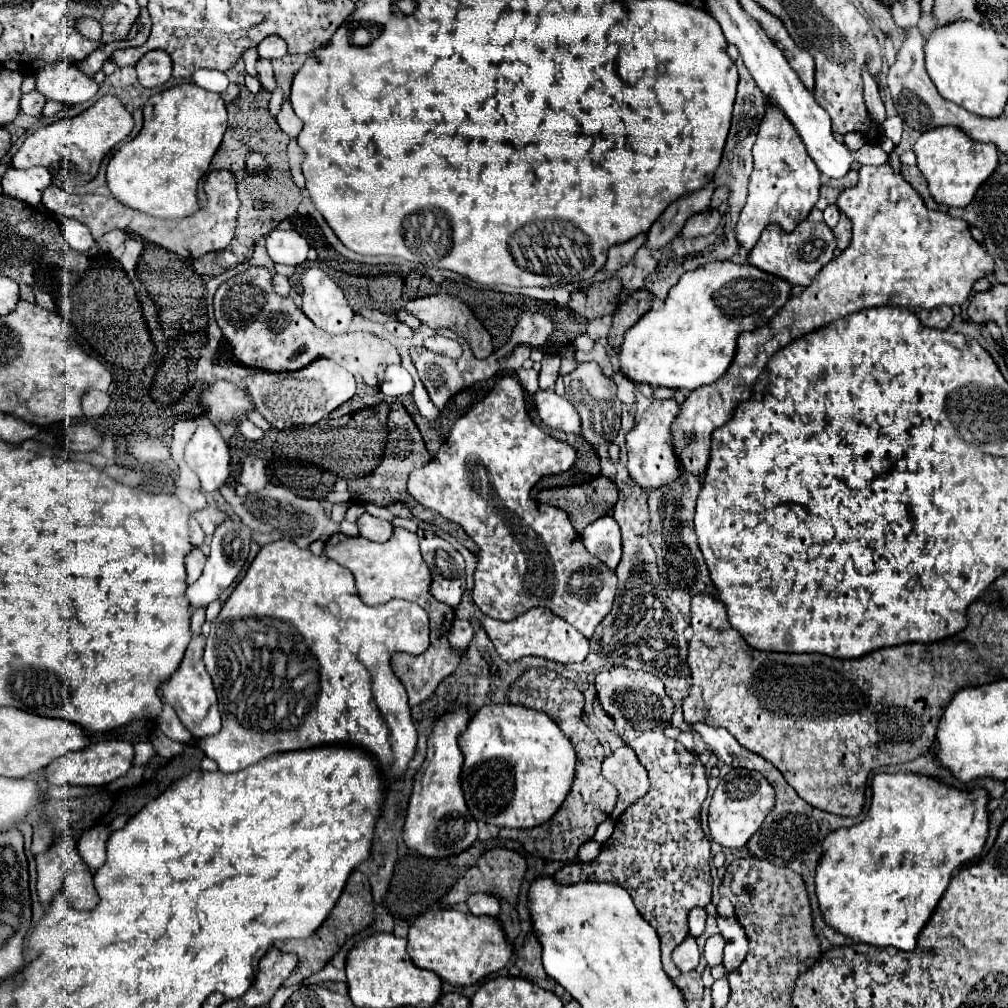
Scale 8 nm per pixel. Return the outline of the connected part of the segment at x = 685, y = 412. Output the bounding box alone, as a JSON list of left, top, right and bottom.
[671,164,993,478]

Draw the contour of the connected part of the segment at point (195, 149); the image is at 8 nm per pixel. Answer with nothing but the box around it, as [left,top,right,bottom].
[107,84,227,218]

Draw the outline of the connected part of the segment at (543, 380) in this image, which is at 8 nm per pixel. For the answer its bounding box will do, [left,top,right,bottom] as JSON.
[539,356,559,390]

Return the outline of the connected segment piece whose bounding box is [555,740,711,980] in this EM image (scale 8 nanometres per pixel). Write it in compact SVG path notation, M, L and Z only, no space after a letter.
M677 740L625 744L637 752L639 762L647 768L651 782L649 792L619 816L613 836L601 846L601 854L593 862L567 864L555 874L555 880L559 884L587 880L611 882L625 888L641 916L657 930L663 970L675 980L681 972L673 964L671 952L689 934L689 910L707 906L711 900L709 840L699 824L701 804L707 796L705 768L699 758Z

